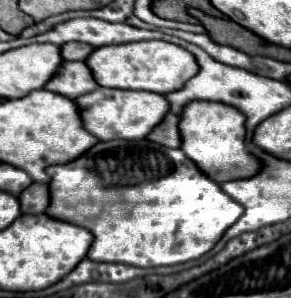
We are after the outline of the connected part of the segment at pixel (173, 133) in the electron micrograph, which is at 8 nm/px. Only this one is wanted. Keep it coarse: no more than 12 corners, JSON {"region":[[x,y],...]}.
{"region":[[172,112],[146,136],[168,148],[180,146]]}

